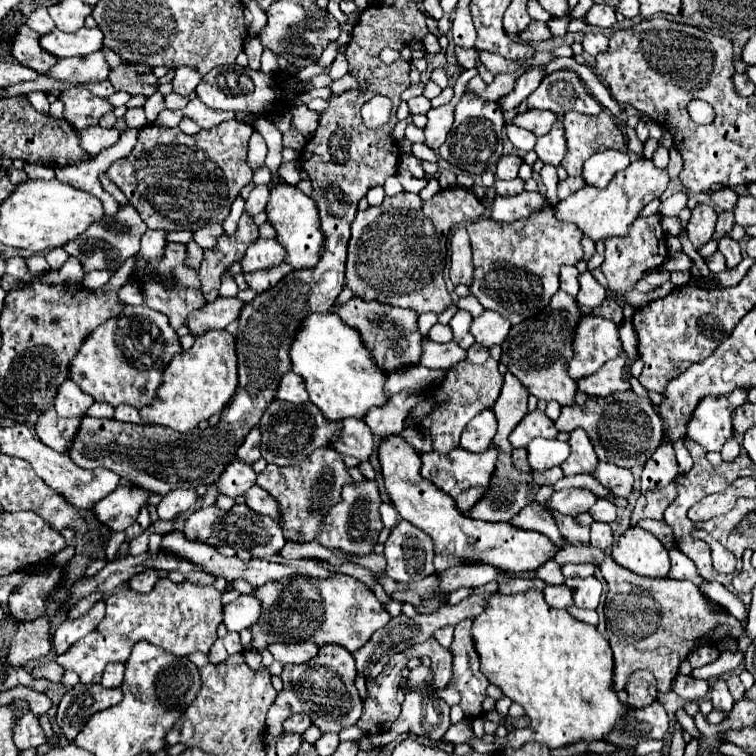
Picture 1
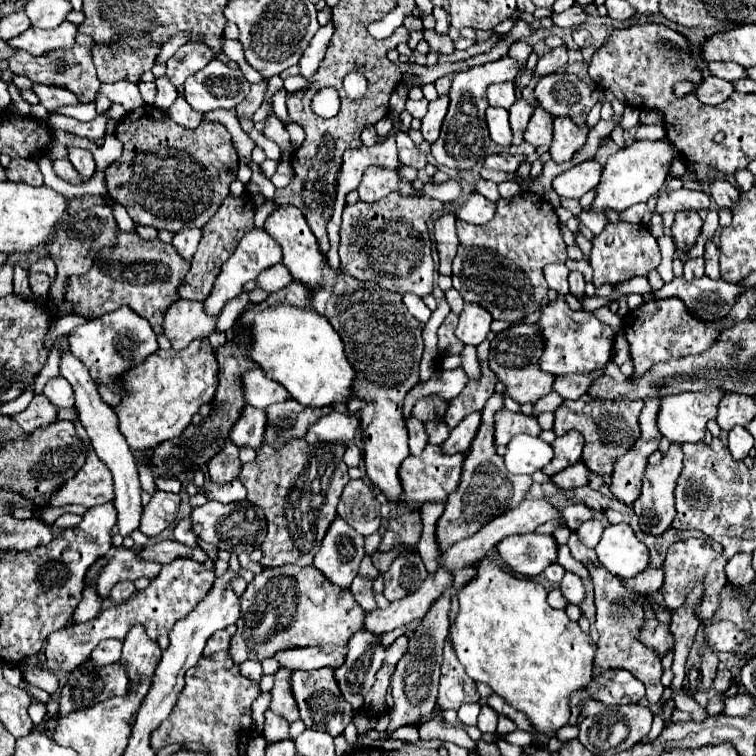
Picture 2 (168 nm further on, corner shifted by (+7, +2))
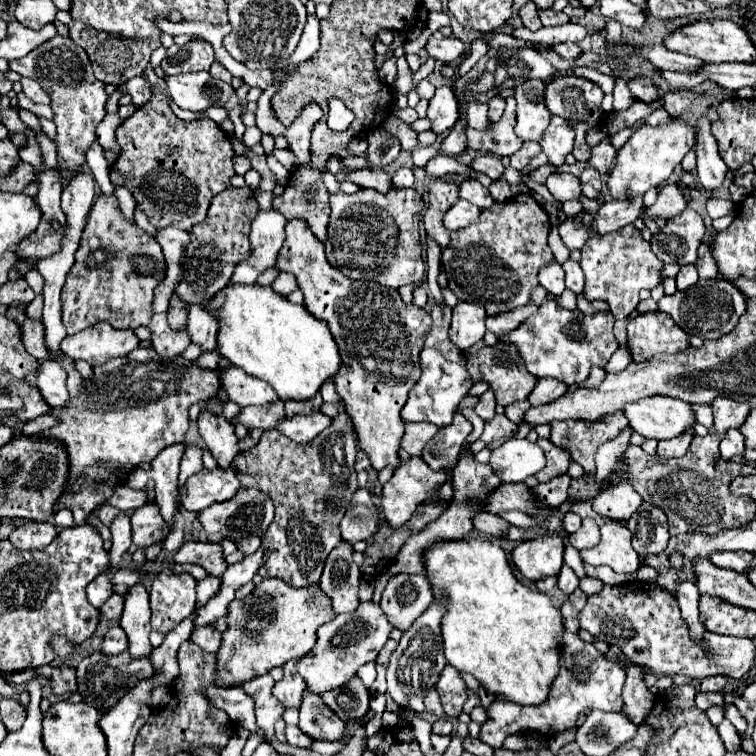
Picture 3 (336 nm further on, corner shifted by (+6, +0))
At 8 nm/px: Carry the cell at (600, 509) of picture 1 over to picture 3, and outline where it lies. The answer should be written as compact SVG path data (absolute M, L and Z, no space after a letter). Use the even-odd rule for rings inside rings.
M566 513L562 525L564 525L564 529L566 529L568 533L574 533L574 531L580 529L580 525L582 525L582 517L576 515L576 513Z

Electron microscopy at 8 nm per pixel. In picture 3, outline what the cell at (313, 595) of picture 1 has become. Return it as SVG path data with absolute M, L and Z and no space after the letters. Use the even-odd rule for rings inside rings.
M262 579L260 585L244 599L234 599L228 611L228 631L222 633L216 683L222 687L242 685L244 681L268 673L290 659L298 659L316 643L318 627L336 617L332 601L324 597L320 585L294 589L284 581Z

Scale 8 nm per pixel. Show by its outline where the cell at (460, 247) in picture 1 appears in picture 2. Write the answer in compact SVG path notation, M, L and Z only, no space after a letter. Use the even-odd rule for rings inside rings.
M455 213L441 215L433 225L435 225L433 241L437 243L437 253L439 253L439 273L451 275L451 263L459 247L457 233L455 233Z

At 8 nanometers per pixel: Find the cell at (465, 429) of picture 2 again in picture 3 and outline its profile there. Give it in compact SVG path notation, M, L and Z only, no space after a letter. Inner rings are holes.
M456 413L452 425L442 427L432 441L422 451L422 459L432 465L432 469L454 469L460 457L460 451L466 443L466 437L472 433L472 423Z

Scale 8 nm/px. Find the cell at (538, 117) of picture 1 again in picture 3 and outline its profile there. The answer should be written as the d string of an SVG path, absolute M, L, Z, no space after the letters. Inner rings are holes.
M508 97L506 111L490 133L466 129L468 149L480 149L480 151L500 155L500 157L514 155L522 147L520 137L516 137L516 133L514 133L514 125L516 125L516 99Z

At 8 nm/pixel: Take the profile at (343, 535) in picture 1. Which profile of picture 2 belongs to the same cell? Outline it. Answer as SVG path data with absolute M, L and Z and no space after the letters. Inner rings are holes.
M337 517L325 535L313 565L333 585L349 589L351 581L357 577L357 567L363 555L363 535L347 527L347 523L343 523L343 519Z

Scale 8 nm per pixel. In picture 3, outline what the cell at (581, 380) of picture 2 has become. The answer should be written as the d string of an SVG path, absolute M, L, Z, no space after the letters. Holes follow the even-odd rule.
M540 379L536 389L530 393L528 401L532 403L532 407L540 407L540 405L548 405L552 401L556 401L556 397L562 397L568 391L568 387L562 381L556 379Z

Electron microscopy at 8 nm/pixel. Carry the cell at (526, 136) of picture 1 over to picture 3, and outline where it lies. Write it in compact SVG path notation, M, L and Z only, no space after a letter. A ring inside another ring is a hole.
M470 103L468 105L468 125L478 131L492 129L492 121L488 119L488 105L486 103Z

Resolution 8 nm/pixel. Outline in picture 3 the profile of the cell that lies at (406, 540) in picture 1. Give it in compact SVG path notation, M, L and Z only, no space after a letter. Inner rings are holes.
M400 573L392 577L382 593L380 607L388 615L390 623L400 631L406 631L414 619L418 619L432 603L432 587L424 575Z

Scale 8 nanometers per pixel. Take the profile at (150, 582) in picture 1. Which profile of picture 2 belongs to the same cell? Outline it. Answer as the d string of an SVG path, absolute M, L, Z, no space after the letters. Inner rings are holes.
M121 581L121 583L117 583L117 585L111 589L109 599L111 599L113 603L123 603L123 601L131 599L133 593L135 593L135 585L133 585L131 581Z

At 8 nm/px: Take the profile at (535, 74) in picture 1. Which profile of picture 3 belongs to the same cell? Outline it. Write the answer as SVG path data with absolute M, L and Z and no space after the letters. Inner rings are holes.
M568 43L554 45L552 49L554 49L554 53L558 53L562 59L576 59L576 57L582 53L582 49L580 49L578 45L568 45Z

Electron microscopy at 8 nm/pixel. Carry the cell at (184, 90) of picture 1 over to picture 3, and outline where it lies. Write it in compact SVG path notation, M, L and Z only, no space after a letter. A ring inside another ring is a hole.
M190 41L186 45L172 45L166 59L162 61L162 71L166 75L208 71L214 63L214 49L206 41Z

